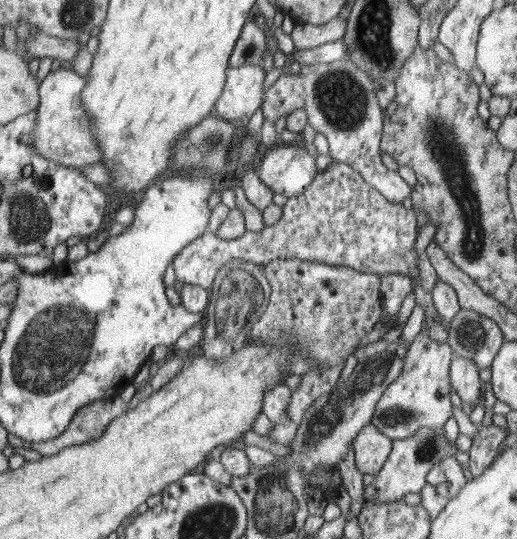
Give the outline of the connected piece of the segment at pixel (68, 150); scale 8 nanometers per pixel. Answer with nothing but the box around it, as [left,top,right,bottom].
[28,68,102,168]

